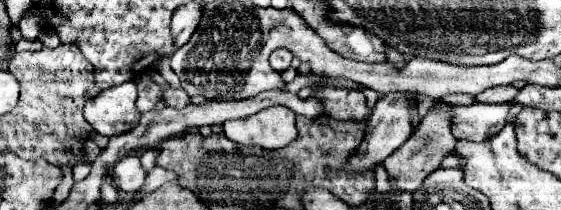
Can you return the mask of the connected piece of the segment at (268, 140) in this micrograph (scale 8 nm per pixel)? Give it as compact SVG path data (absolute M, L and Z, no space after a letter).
M272 106L258 114L240 120L228 120L222 124L224 134L242 146L260 146L266 150L278 150L296 140L298 130L294 124L296 114L288 108Z

